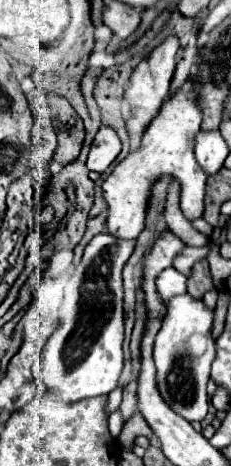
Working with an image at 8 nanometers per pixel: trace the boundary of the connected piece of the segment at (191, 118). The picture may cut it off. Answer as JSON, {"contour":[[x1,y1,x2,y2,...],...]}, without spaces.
{"contour":[[193,84,183,86,171,100,163,106,161,114,149,124,149,128,143,132,141,146,127,154,115,170,105,178,103,182,103,198,107,202,107,228,111,236,119,240,133,240,139,236,145,224,145,210,149,192,153,186,153,180,157,176,169,174,181,180,183,196,181,196,181,210,187,220,203,218,203,196,205,196,205,182,207,174,197,164,193,154,193,138,199,132,201,122,201,110,197,106,193,92]]}

